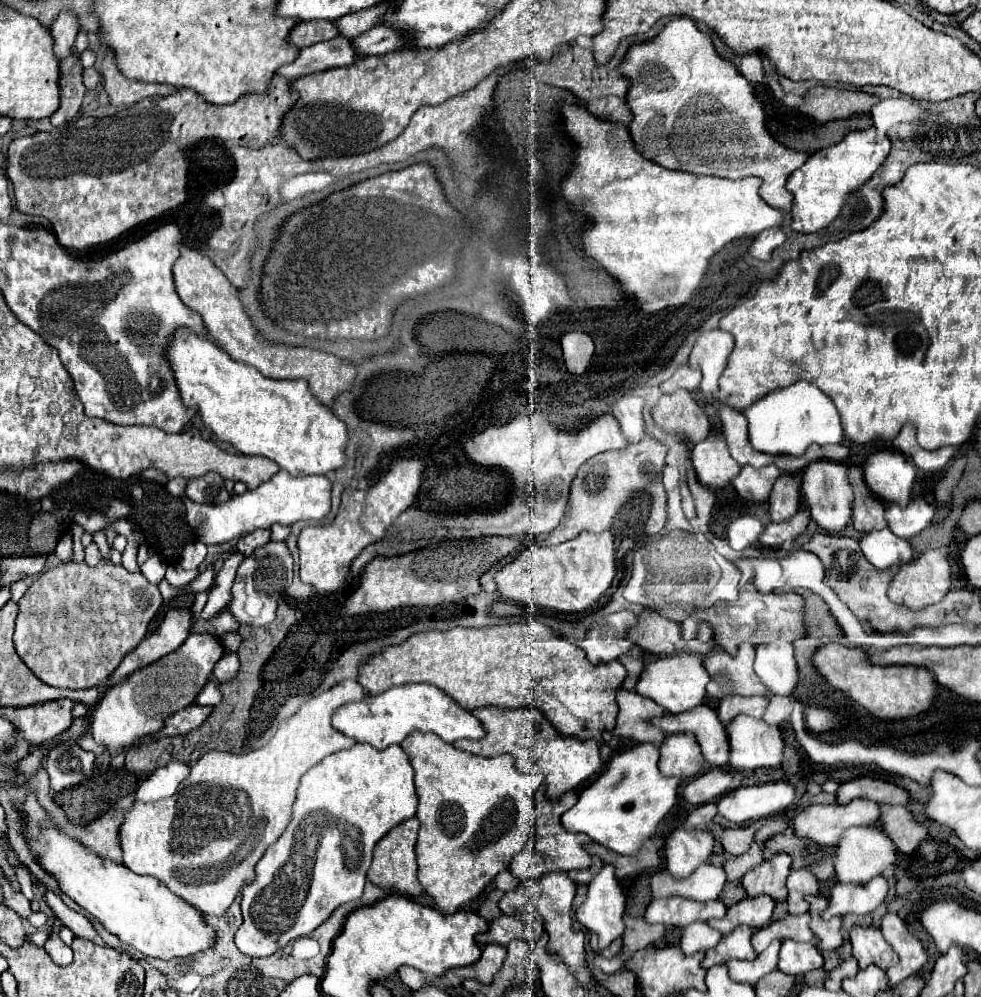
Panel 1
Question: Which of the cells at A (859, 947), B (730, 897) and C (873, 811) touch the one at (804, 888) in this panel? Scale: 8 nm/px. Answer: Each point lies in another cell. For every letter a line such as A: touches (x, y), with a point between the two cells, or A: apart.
A: apart
B: apart
C: apart

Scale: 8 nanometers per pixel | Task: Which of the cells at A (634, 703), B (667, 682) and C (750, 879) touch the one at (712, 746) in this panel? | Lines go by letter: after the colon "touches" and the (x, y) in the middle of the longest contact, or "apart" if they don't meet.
A: touches (656, 725)
B: touches (687, 710)
C: apart

